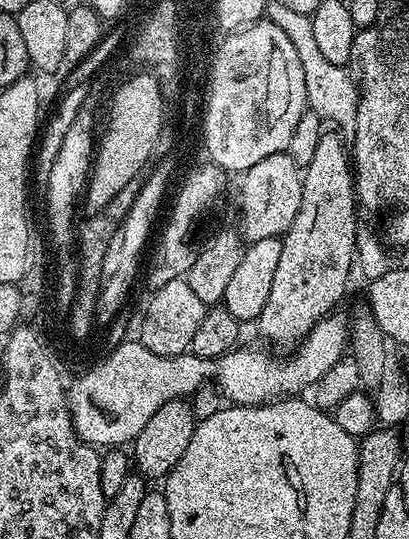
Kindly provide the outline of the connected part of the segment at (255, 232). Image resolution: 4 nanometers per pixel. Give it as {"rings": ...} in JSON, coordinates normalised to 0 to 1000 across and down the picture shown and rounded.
{"rings":[[[677,282],[655,286],[626,301],[589,328],[592,360],[587,358],[587,397],[592,416],[587,429],[601,453],[623,453],[645,442],[697,438],[704,419],[714,419],[714,404],[724,404],[724,390],[733,390],[738,373],[738,319],[733,306],[709,291],[709,284]]]}

